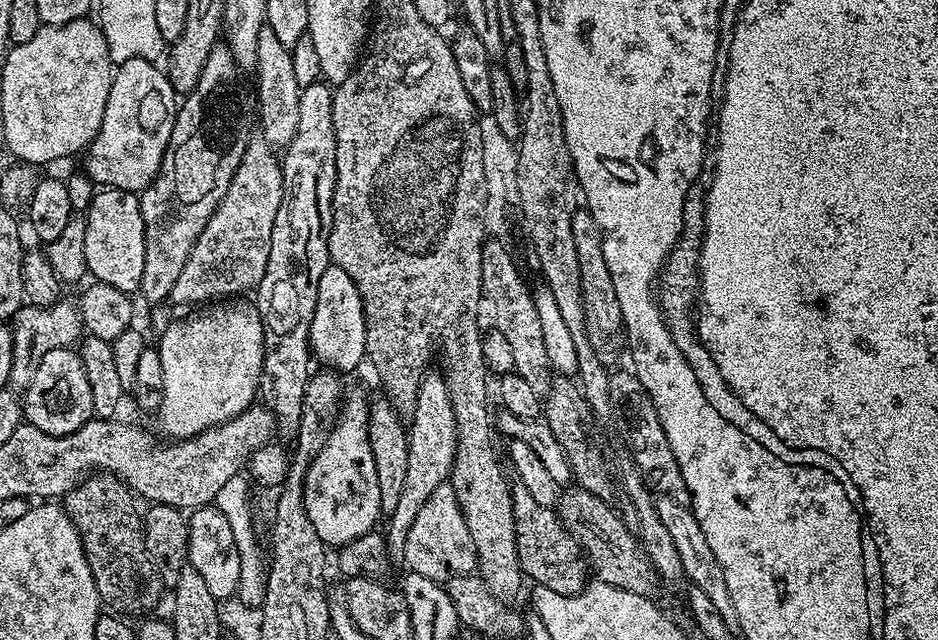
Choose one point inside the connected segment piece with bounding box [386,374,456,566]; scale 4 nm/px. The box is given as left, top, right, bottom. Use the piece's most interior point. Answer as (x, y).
(432, 437)

